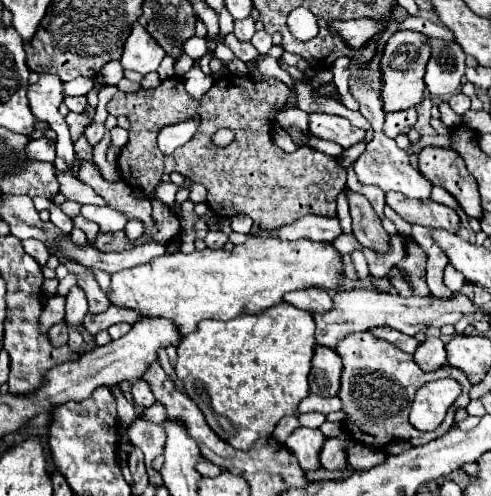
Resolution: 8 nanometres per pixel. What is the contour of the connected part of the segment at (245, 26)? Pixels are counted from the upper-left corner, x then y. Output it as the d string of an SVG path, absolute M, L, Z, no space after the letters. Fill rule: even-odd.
M251 17L243 19L243 21L235 21L235 31L233 33L241 41L251 41L251 37L255 35L255 21Z

